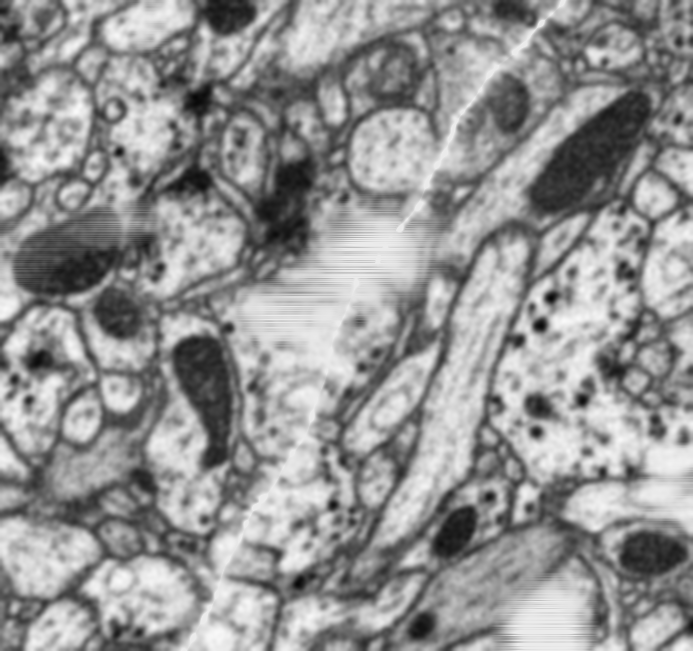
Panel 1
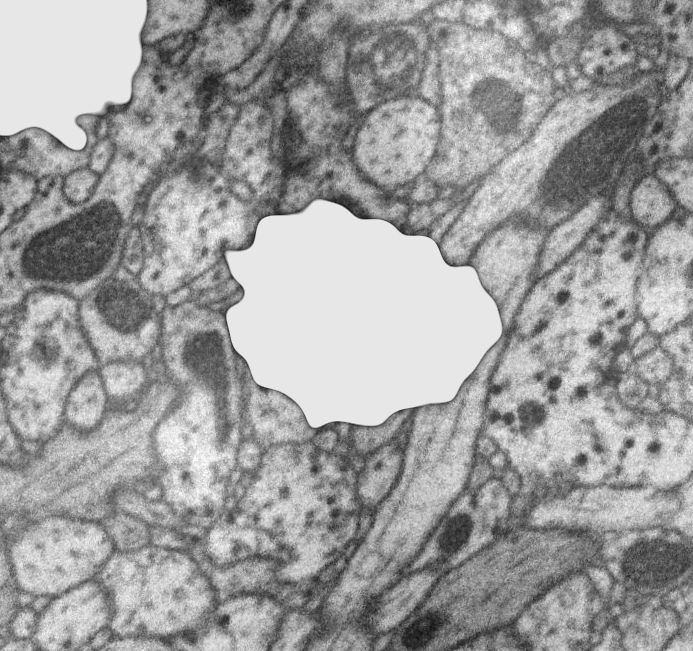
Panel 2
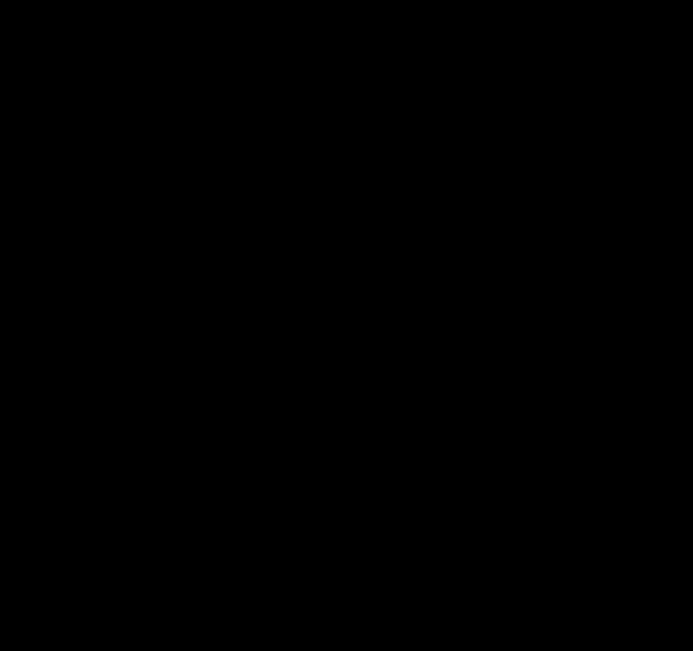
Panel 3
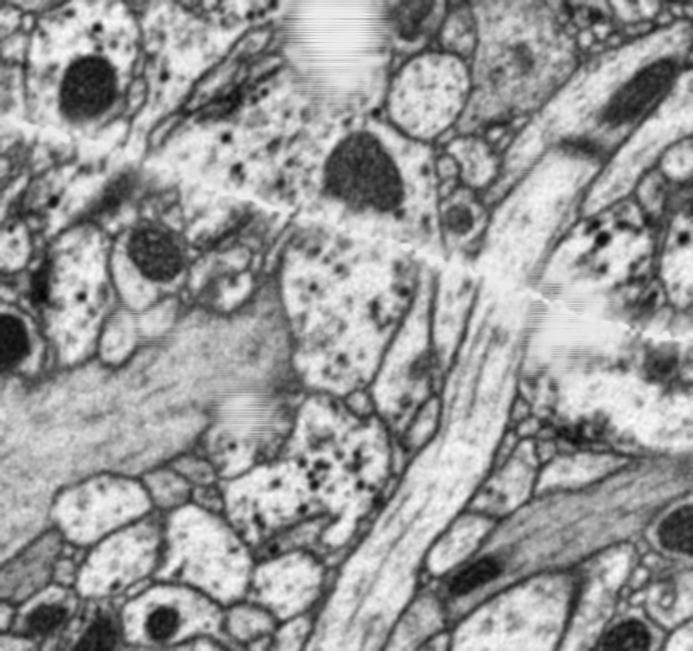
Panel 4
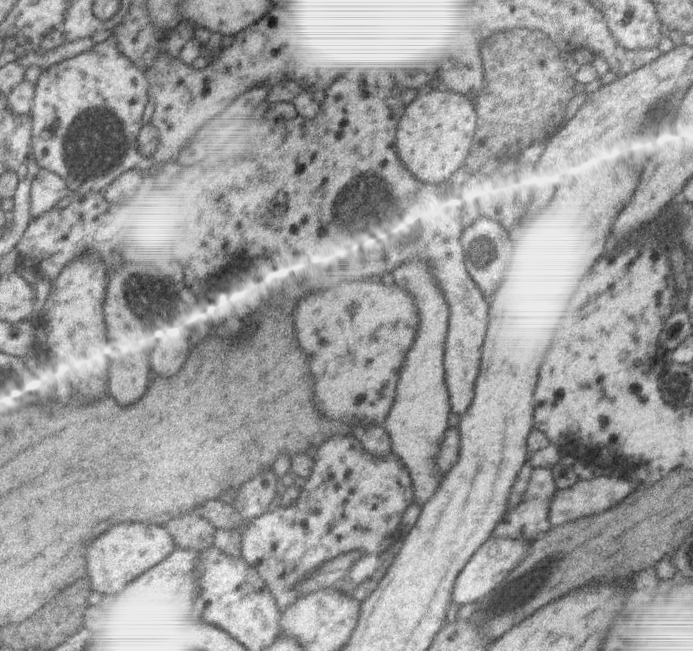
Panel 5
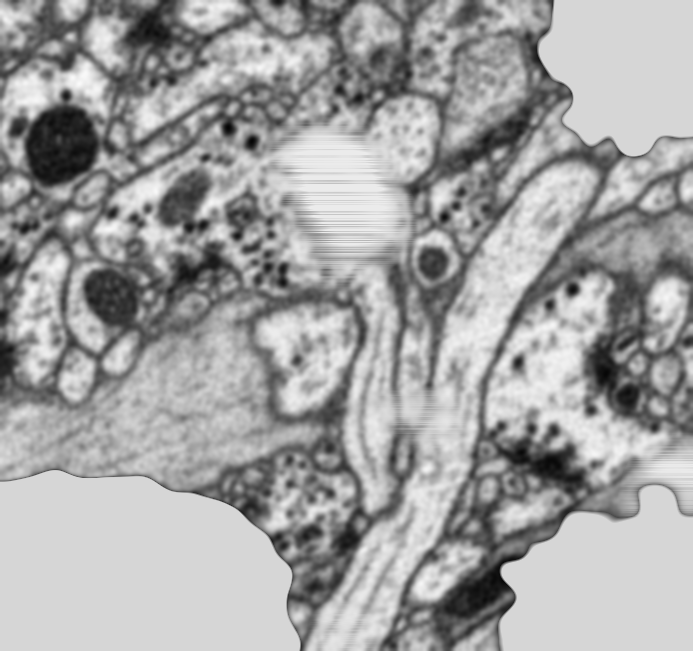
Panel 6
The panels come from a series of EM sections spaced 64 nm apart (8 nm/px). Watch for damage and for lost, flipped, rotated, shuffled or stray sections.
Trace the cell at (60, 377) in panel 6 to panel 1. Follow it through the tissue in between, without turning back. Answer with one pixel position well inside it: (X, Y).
(84, 419)

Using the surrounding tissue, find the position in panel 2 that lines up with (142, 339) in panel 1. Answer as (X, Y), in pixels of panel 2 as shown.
(146, 331)

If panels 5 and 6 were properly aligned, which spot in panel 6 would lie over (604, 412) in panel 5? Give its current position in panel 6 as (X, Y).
(554, 422)

